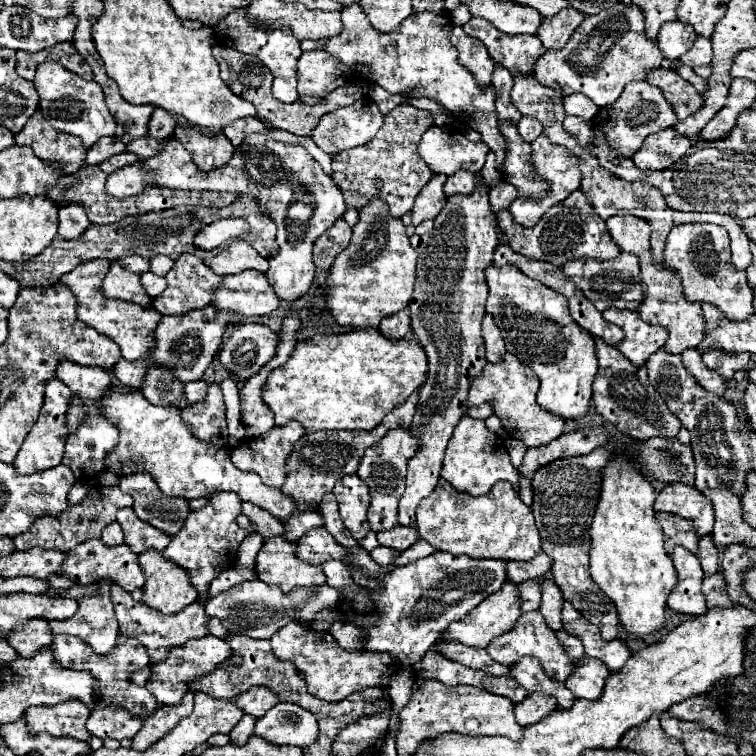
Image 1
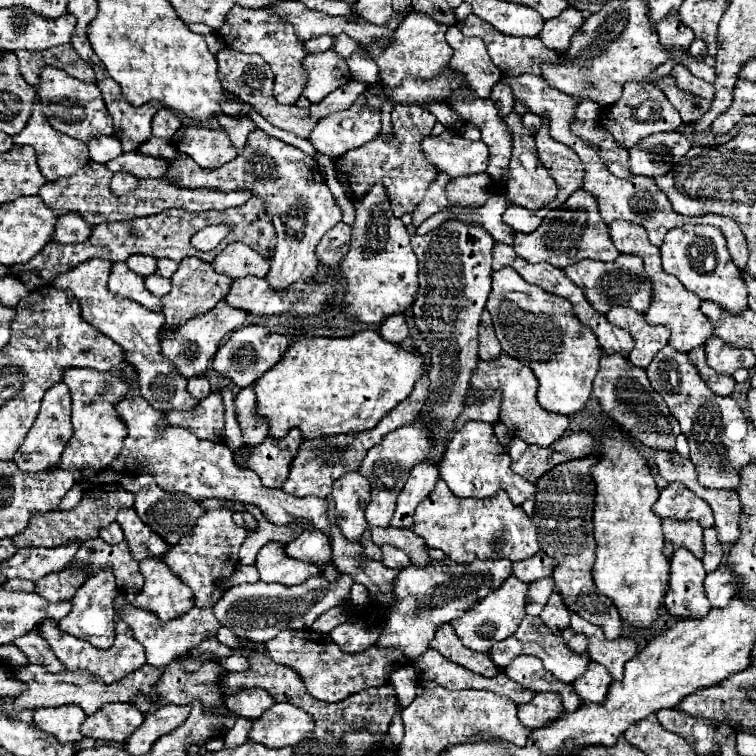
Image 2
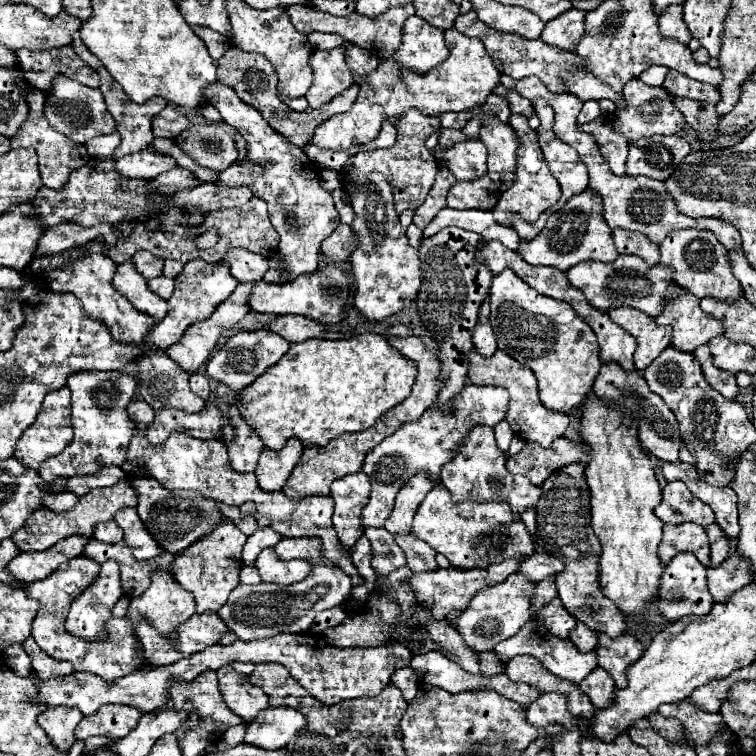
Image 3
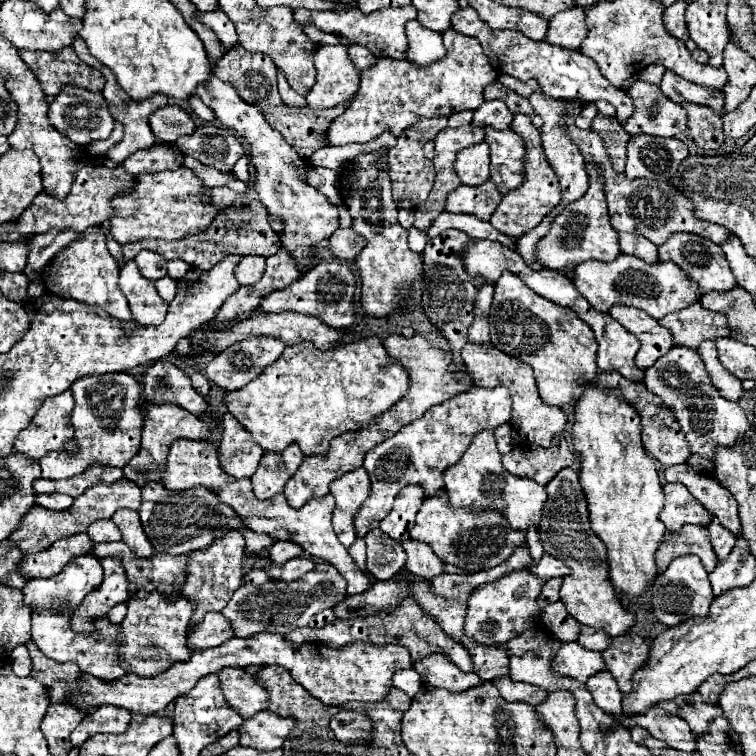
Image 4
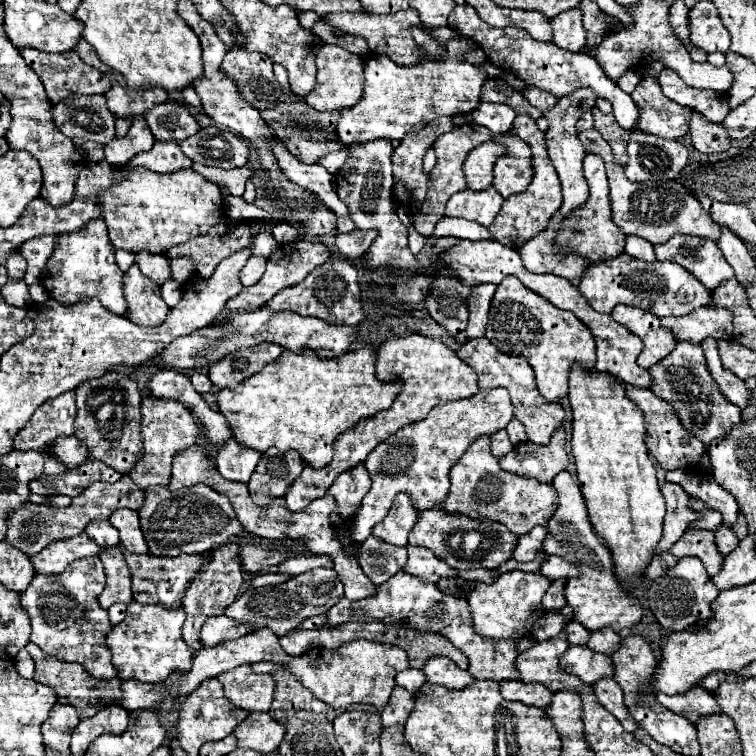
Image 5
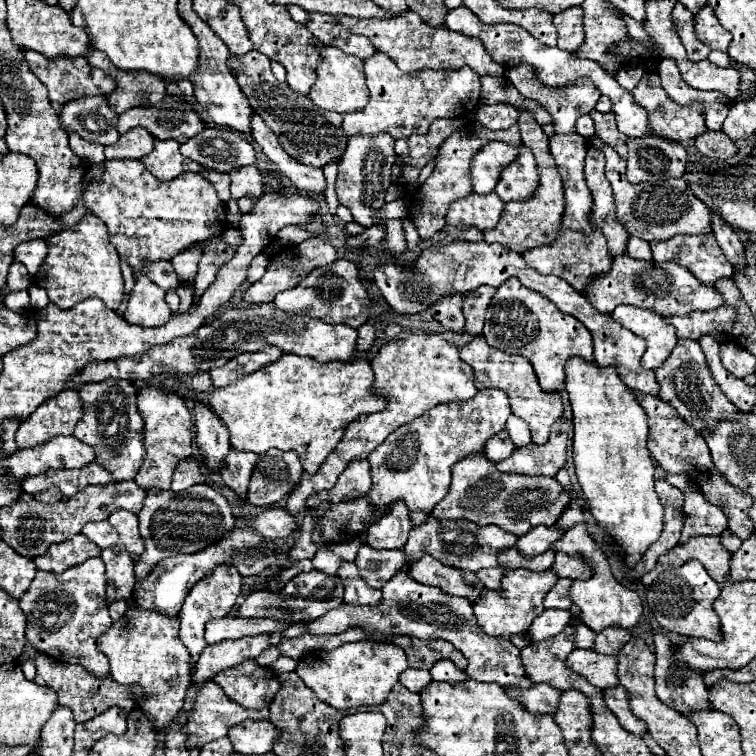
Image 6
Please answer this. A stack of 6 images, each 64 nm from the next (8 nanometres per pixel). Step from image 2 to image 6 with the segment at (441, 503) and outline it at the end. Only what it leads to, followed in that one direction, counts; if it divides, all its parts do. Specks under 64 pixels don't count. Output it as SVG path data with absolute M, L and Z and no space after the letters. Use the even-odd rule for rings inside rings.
M428 516L428 520L418 526L412 528L408 542L402 546L402 552L406 556L406 564L420 560L424 554L434 556L436 560L440 560L442 564L460 568L460 570L470 570L470 572L478 572L482 568L494 568L498 564L498 552L504 548L510 548L516 544L516 536L512 536L510 532L504 532L498 526L478 526L466 520L448 520L448 522L440 522L432 516Z

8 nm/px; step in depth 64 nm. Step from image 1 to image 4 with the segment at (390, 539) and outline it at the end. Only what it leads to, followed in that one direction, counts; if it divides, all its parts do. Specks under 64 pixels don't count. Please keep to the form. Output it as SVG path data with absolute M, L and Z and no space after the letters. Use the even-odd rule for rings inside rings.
M404 540L402 548L408 554L404 568L410 574L420 576L424 580L432 580L432 576L438 576L440 572L444 572L442 560L432 552L432 548L428 544L422 544L416 540Z

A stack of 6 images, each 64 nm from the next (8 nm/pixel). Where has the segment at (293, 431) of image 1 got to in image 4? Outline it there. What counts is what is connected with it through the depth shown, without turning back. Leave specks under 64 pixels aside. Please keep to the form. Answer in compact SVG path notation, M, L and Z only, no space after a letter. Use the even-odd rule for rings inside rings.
M290 444L282 452L264 452L260 466L254 472L252 490L258 500L268 500L284 490L284 484L296 474L304 454L296 444Z

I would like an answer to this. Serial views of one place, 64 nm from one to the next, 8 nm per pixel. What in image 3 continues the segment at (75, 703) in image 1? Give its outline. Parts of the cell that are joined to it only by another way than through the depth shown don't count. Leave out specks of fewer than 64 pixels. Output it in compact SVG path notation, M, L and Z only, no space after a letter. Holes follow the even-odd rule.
M50 706L46 712L38 716L38 724L60 752L68 752L74 744L74 728L82 720L82 712L78 708L68 706Z

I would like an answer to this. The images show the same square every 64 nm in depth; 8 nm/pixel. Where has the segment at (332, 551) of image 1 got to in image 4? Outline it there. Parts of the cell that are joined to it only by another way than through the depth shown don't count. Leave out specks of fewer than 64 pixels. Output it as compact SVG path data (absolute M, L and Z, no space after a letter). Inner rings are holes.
M274 542L274 546L268 548L268 558L274 562L274 564L284 564L286 560L294 558L294 556L300 556L302 554L302 548L294 542Z

